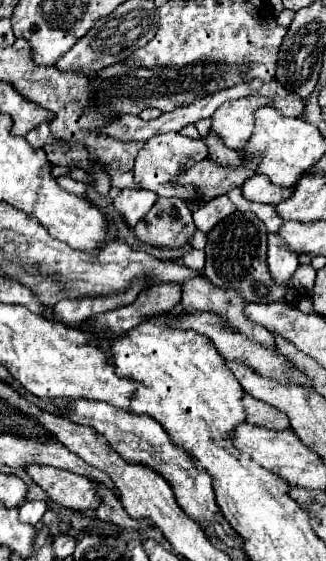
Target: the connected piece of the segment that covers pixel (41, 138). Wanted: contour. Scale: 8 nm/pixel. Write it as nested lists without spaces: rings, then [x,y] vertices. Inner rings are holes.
[[[43,123],[43,125],[35,127],[33,131],[29,131],[29,133],[27,133],[27,141],[29,141],[33,147],[41,147],[41,145],[45,145],[45,143],[51,143],[51,145],[63,143],[63,139],[53,137],[53,133],[51,133],[51,129],[49,129],[47,123]]]

